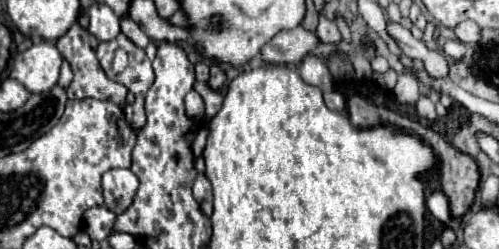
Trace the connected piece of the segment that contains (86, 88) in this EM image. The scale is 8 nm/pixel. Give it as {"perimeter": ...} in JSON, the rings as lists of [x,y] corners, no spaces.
{"perimeter":[[[74,23],[66,35],[62,35],[58,41],[56,41],[56,47],[58,51],[62,53],[62,57],[70,63],[72,67],[72,73],[74,73],[74,79],[68,87],[69,99],[86,99],[86,97],[94,97],[94,99],[110,99],[112,103],[124,107],[126,105],[126,93],[128,89],[124,85],[118,85],[116,81],[110,81],[106,77],[106,73],[102,71],[98,59],[96,59],[96,53],[94,49],[90,47],[88,43],[88,33],[84,29],[80,29],[78,23]]]}

